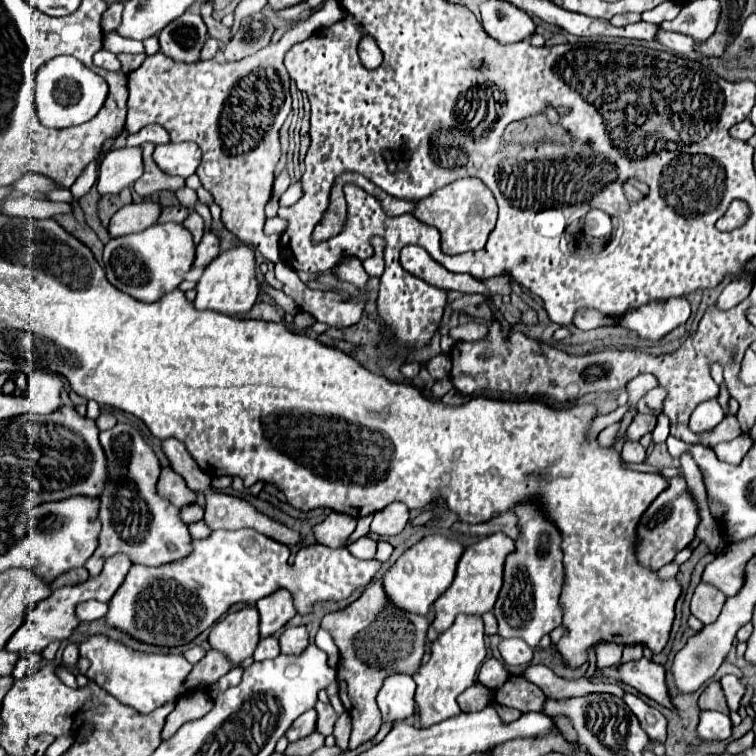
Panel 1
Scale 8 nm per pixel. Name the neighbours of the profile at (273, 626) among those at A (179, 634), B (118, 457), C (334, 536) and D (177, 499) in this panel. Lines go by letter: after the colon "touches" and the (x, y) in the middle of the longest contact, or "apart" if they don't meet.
A: touches (276, 592)
B: apart
C: apart
D: apart

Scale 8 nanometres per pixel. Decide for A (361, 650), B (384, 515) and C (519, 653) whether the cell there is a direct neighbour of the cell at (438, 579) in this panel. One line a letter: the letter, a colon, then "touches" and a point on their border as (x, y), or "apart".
A: touches (395, 605)
B: apart
C: apart

